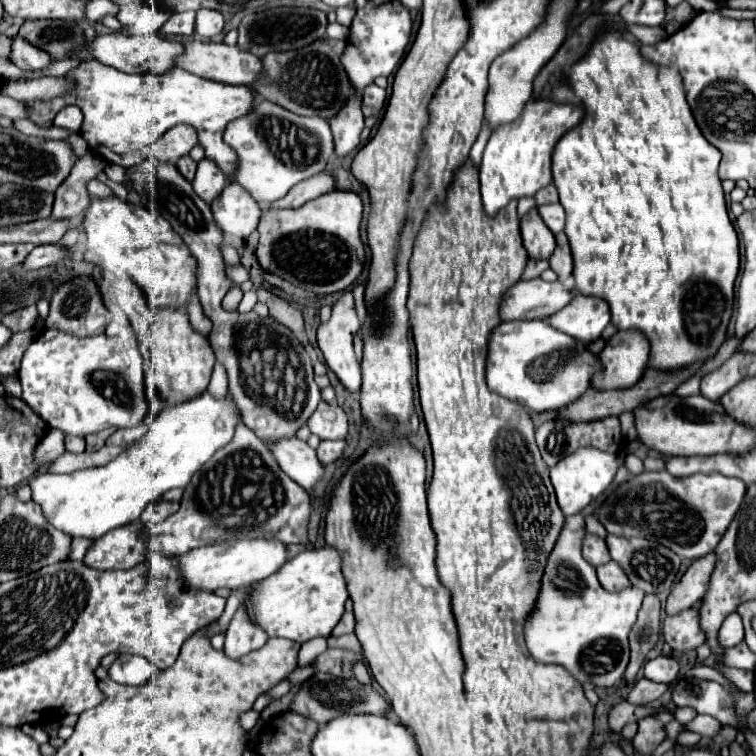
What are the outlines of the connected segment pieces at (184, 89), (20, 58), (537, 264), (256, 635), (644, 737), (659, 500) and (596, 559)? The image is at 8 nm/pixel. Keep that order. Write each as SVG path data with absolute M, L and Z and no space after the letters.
M95 60L83 62L67 76L77 80L77 88L71 92L71 96L67 94L49 102L29 104L29 120L37 122L39 126L51 126L55 114L63 106L77 104L85 116L83 124L87 124L87 144L91 152L103 156L107 162L125 160L122 156L137 148L155 144L173 126L187 124L197 130L199 146L205 150L205 158L217 162L225 176L233 176L237 170L237 152L225 144L223 132L229 122L245 116L245 112L257 106L251 88L205 80L179 68L165 76L153 72L125 74Z
M19 36L13 40L13 56L11 56L11 60L13 60L15 66L19 66L25 72L43 70L53 62L49 54L41 52L39 48L33 48L27 40L23 40Z
M529 260L527 262L527 268L525 268L525 274L523 274L523 280L531 280L531 278L539 278L543 270L549 268L549 262L547 260Z
M237 610L237 614L233 616L227 632L225 632L225 654L231 660L239 660L241 656L247 656L249 652L265 646L269 638L265 638L265 632L253 624L249 624L249 620L245 618L243 612Z
M647 716L639 720L639 730L633 738L633 746L643 754L651 754L653 748L659 746L665 738L665 724L653 716Z
M665 470L643 472L613 490L595 514L611 534L649 538L665 544L681 558L697 560L715 550L745 498L745 488L741 480L727 478L719 472L693 474L687 478L669 476Z
M587 532L583 538L583 558L593 566L601 566L601 564L609 562L611 556L609 556L605 540Z

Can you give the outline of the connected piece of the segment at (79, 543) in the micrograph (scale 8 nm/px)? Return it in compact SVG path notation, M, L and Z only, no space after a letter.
M73 540L73 550L69 554L69 560L83 560L83 556L87 554L89 546L93 544L93 540Z

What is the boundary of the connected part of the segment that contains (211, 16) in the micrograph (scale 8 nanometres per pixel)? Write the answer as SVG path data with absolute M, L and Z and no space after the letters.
M201 8L197 12L197 20L195 20L195 34L209 40L217 34L221 34L225 28L225 18L221 12L213 12L213 10L205 10Z

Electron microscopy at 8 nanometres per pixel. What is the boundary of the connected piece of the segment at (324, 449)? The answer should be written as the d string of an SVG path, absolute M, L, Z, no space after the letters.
M323 440L317 448L317 456L323 464L333 464L343 456L345 440Z

